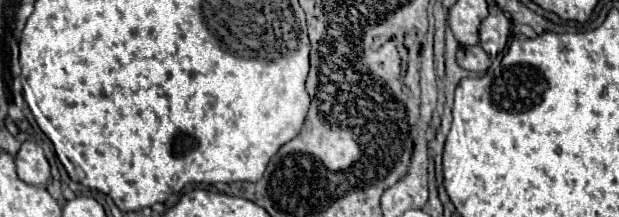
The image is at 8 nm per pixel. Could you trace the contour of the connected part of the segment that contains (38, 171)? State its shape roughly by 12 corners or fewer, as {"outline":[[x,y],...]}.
{"outline":[[34,141],[16,155],[18,177],[30,185],[50,179],[50,165]]}

